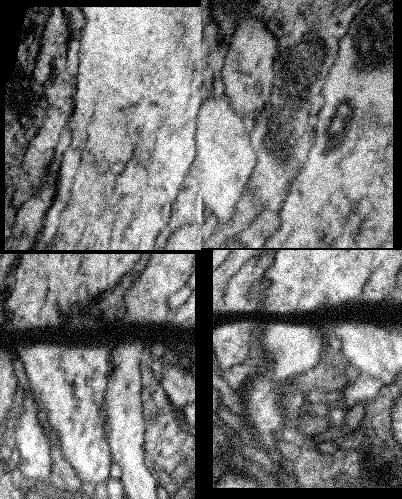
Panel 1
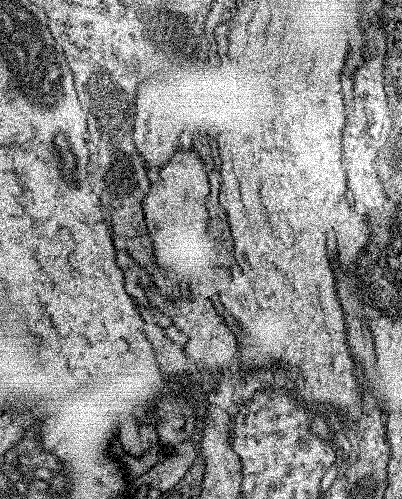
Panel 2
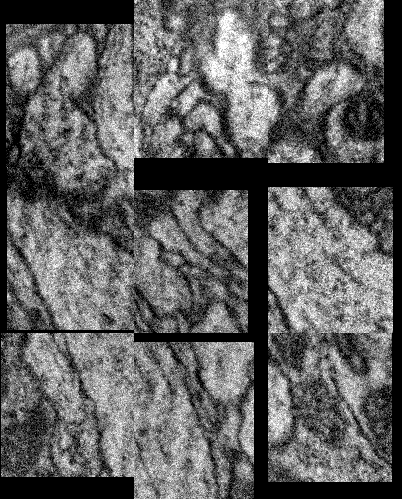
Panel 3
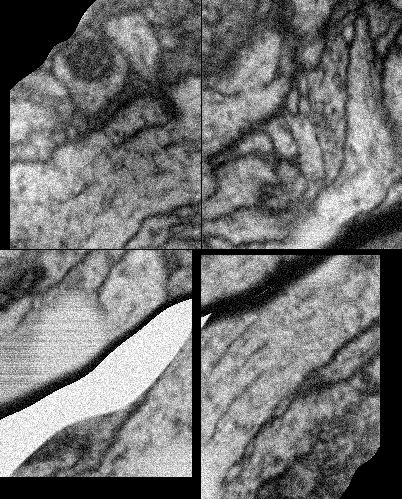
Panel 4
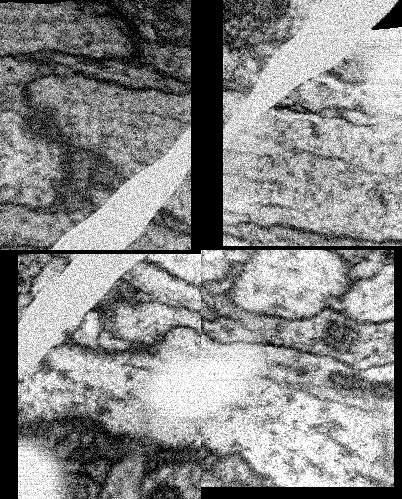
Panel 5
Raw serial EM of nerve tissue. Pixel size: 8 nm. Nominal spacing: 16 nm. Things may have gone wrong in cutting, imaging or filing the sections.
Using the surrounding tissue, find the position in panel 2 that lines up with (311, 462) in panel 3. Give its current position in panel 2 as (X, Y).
(129, 55)

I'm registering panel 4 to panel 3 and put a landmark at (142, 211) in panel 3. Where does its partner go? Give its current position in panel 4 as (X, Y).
(279, 227)

